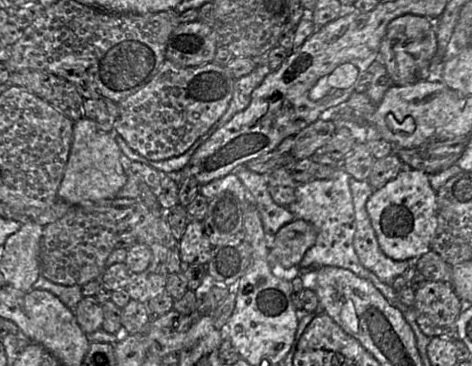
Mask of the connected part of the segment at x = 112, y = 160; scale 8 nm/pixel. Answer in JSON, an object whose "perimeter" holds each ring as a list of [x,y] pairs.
{"perimeter":[[[85,117],[74,121],[72,143],[57,191],[59,199],[71,206],[78,206],[85,201],[96,202],[116,197],[126,183],[126,174],[120,162],[122,151],[114,139],[114,133],[115,129],[106,132]]]}

